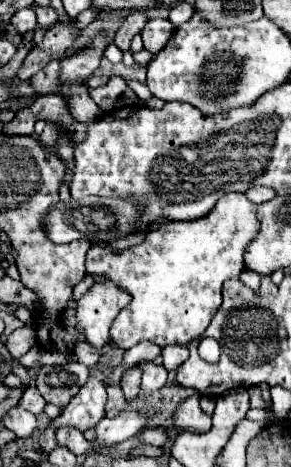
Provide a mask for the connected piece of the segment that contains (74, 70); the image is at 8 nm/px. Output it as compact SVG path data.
M96 35L86 49L82 49L70 59L62 59L58 93L66 97L70 113L80 123L92 123L102 115L100 107L92 101L86 89L86 79L98 69L106 45L108 45L106 35Z

